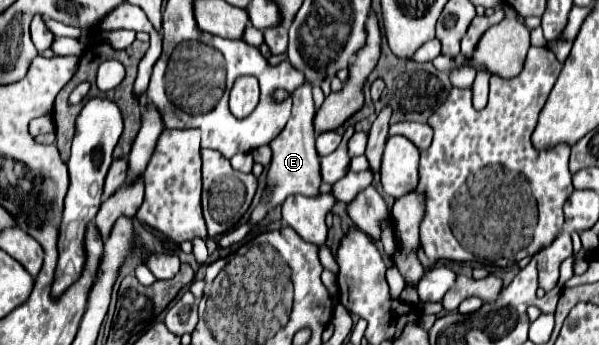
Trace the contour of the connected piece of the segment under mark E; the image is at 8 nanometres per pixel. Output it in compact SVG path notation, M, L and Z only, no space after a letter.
M307 82L295 92L293 102L295 102L295 106L293 106L293 114L291 114L287 126L283 128L279 138L275 138L271 142L273 160L271 160L269 170L267 170L267 186L265 186L261 204L253 210L253 214L251 214L247 223L239 225L221 237L219 244L223 248L241 242L250 232L252 226L259 223L259 220L267 214L267 210L279 206L287 196L291 196L291 194L303 194L303 196L319 194L321 174L319 174L319 154L315 150L315 130L313 130L315 104L313 104L313 98L311 98L311 86L307 86Z

